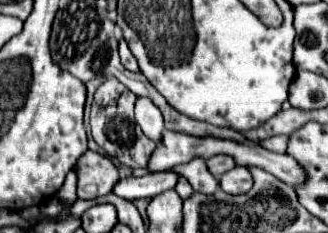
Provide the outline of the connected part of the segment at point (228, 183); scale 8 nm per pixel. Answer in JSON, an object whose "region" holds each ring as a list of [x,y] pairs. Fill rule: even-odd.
{"region":[[[234,167],[232,171],[228,171],[228,175],[222,175],[220,179],[220,189],[228,195],[246,195],[252,185],[254,181],[246,167]]]}

